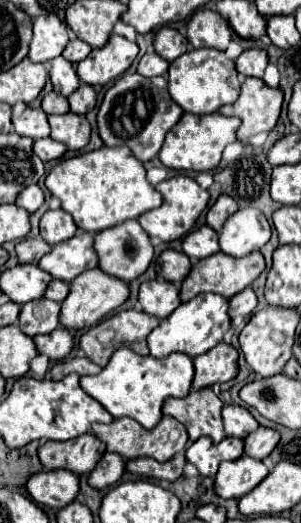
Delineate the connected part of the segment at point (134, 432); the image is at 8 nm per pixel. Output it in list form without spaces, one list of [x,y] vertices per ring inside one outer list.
[[[123,417],[123,419],[113,419],[113,423],[103,425],[103,423],[95,423],[93,425],[93,433],[107,445],[109,453],[117,453],[123,459],[137,459],[137,457],[153,457],[157,461],[167,461],[171,457],[175,457],[177,453],[183,451],[185,443],[189,441],[185,427],[175,419],[175,417],[163,417],[157,427],[153,427],[151,431],[143,429],[135,419]]]

